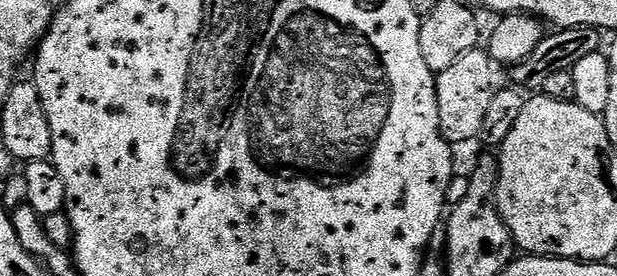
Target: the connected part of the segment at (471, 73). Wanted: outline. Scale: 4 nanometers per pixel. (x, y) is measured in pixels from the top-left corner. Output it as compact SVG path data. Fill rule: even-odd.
M476 47L473 51L465 51L465 55L459 56L445 71L437 74L435 90L439 130L448 145L458 147L478 138L485 110L489 108L489 99L493 99L497 88L495 72L497 69L491 60L491 54L486 48Z

